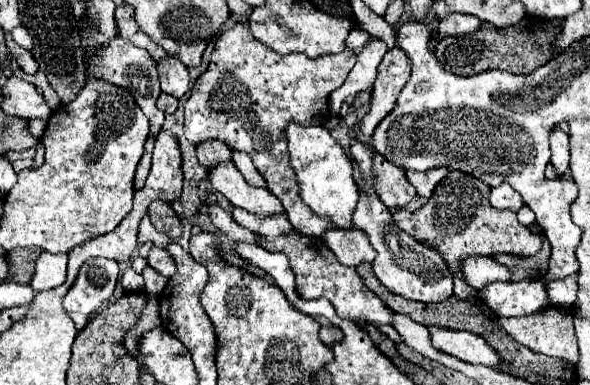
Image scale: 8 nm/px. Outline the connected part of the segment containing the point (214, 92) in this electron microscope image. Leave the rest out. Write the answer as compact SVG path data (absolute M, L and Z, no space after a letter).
M237 23L231 29L225 29L219 39L215 41L215 49L211 53L211 61L207 71L195 79L191 97L185 103L185 137L191 145L199 145L209 139L219 139L227 147L235 151L243 151L251 157L257 171L267 183L267 189L277 195L277 199L283 203L287 217L295 231L301 231L309 237L321 237L325 229L329 229L333 223L327 217L313 215L311 207L307 207L299 195L297 177L295 171L289 165L289 153L287 153L287 135L285 129L289 123L299 123L303 127L311 125L325 125L329 111L329 95L333 89L339 89L349 75L349 71L355 65L355 53L345 49L335 55L323 55L321 59L307 59L303 53L291 53L291 55L279 55L265 43L257 41L247 23Z

